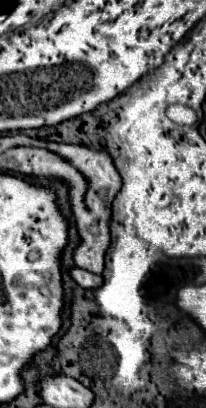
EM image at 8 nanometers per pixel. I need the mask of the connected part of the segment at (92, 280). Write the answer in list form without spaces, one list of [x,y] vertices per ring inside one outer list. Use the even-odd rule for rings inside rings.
[[[72,268],[70,274],[72,274],[72,278],[76,280],[76,284],[82,286],[82,288],[98,288],[100,284],[104,284],[104,278],[102,278],[102,276],[96,276],[96,274],[88,272],[88,270]]]

